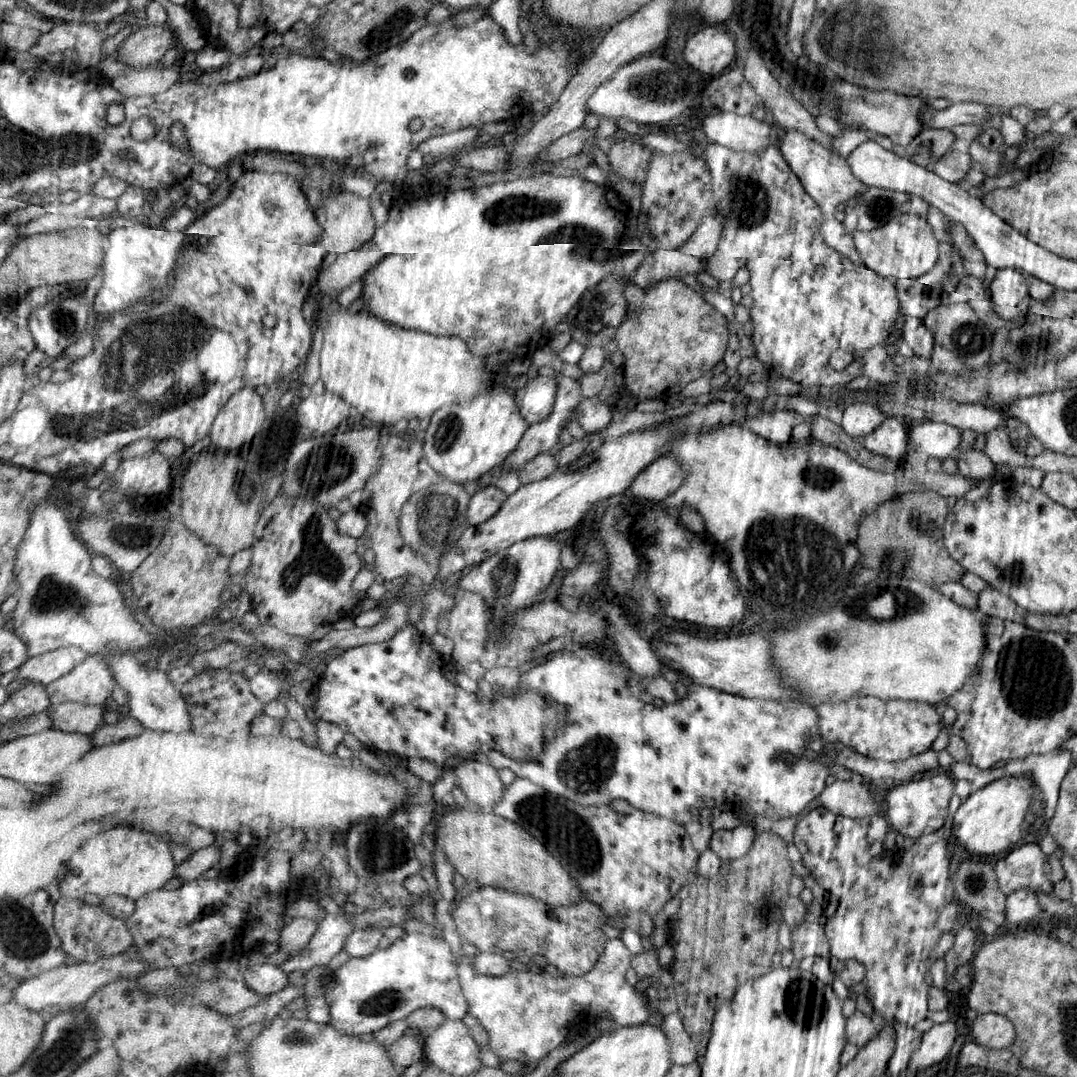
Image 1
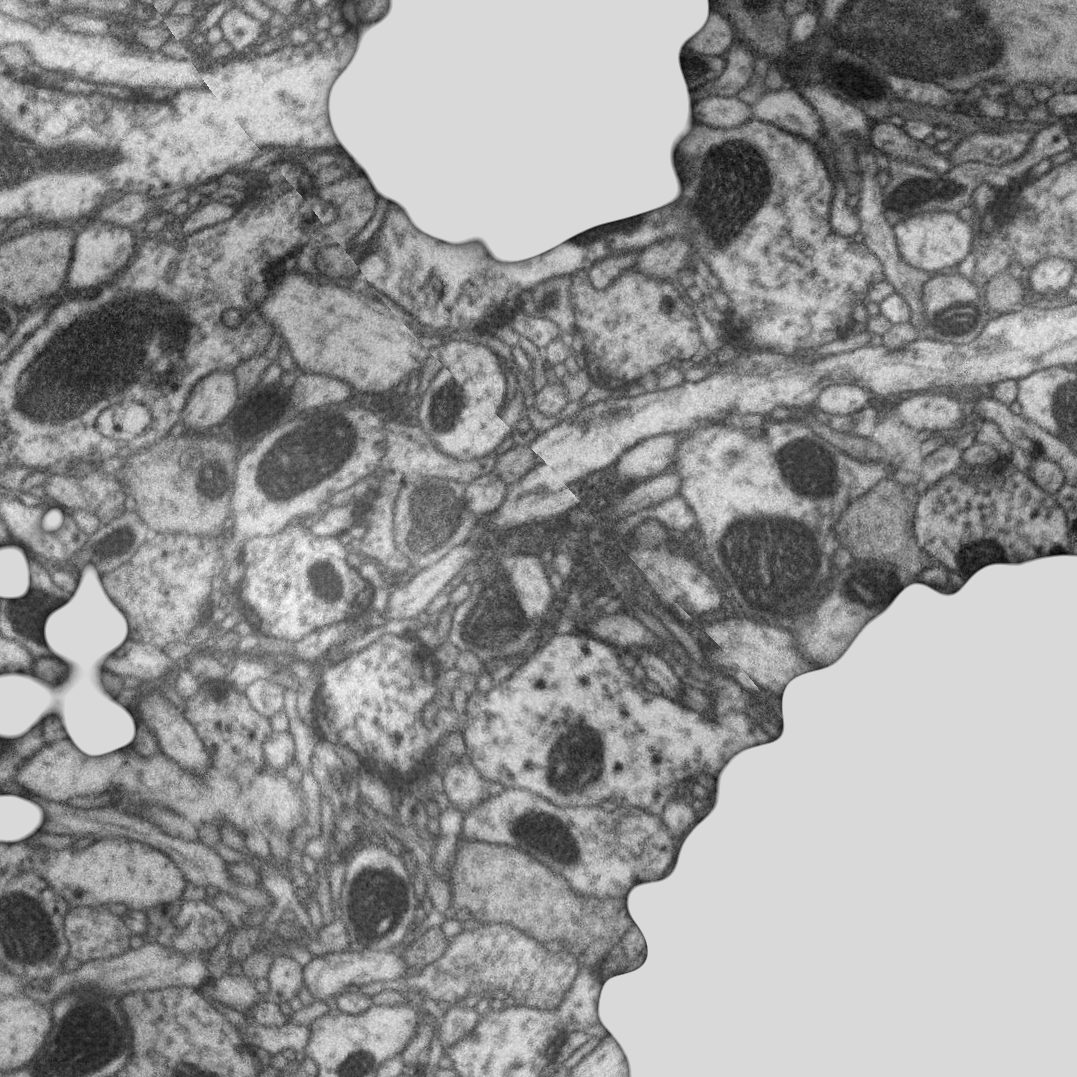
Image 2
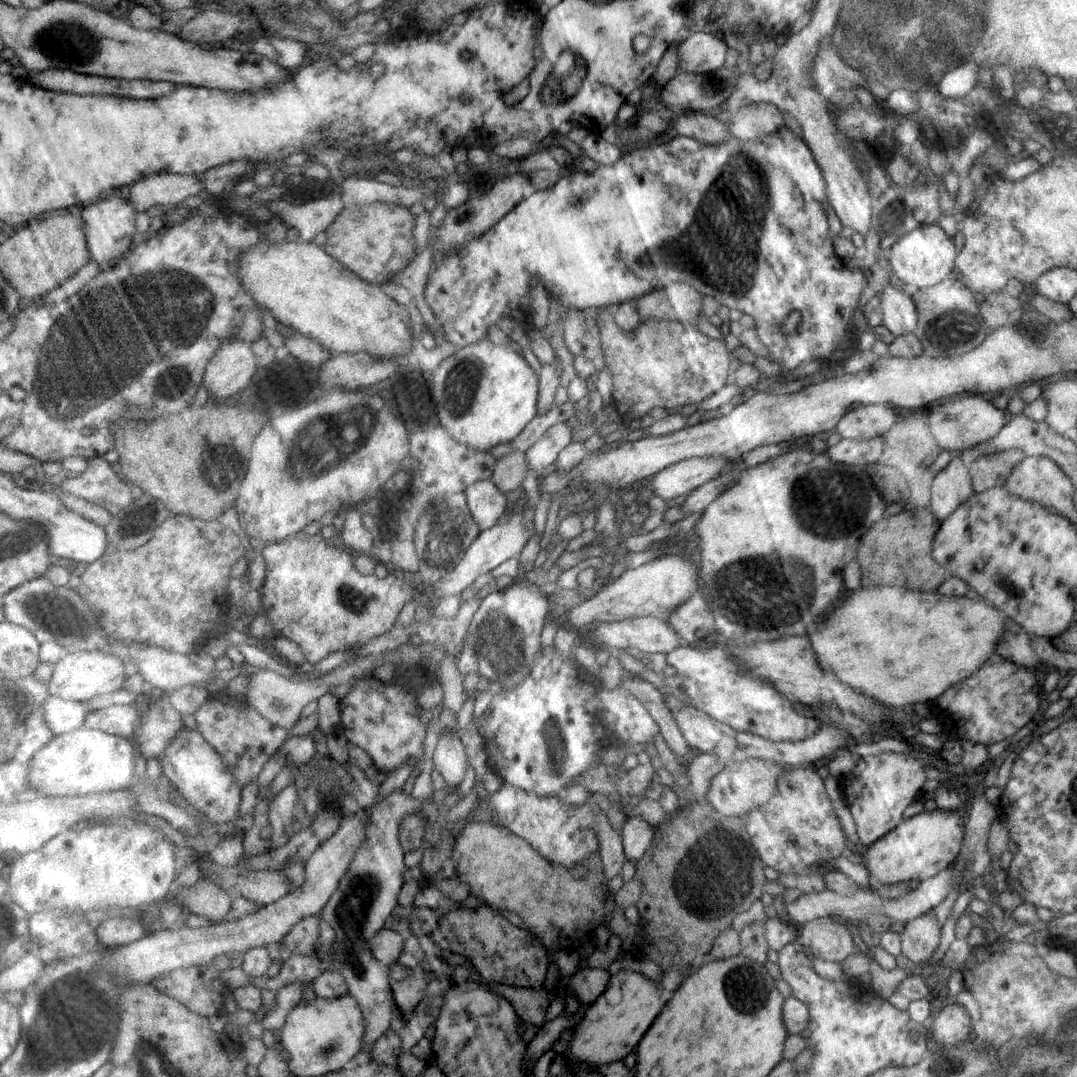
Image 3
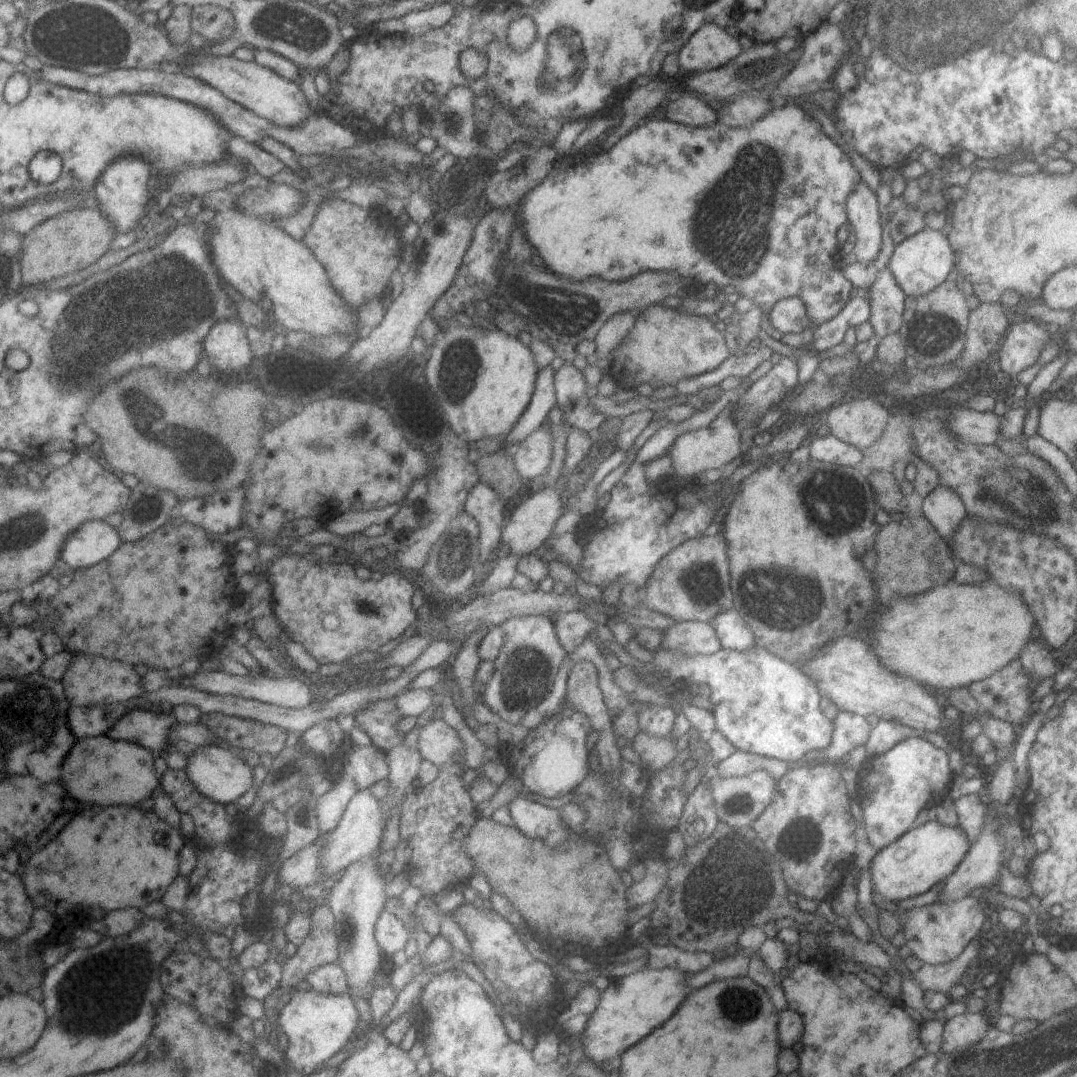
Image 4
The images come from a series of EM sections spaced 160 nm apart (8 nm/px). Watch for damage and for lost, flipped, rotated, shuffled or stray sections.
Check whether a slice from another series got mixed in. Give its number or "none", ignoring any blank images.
none

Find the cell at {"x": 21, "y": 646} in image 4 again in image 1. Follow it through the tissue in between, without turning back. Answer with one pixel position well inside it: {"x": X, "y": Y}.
{"x": 2, "y": 649}

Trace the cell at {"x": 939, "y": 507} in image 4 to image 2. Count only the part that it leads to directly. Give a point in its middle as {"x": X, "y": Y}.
{"x": 943, "y": 460}

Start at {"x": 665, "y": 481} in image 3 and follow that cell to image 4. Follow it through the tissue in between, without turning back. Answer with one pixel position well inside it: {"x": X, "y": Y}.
{"x": 715, "y": 446}

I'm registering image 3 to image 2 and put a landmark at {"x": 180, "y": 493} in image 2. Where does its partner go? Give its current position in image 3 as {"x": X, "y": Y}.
{"x": 188, "y": 486}

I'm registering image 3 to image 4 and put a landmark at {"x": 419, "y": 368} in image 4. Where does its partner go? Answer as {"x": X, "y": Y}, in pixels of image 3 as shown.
{"x": 430, "y": 361}

